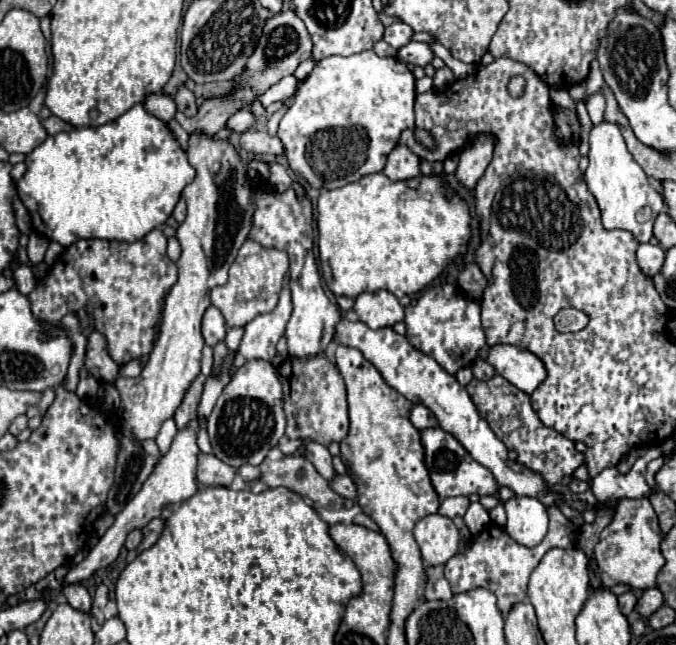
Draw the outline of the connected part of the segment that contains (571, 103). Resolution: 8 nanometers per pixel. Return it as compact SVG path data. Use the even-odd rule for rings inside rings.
M554 89L549 90L550 99L554 105L569 110L574 110L576 107L575 101L570 97L567 89Z

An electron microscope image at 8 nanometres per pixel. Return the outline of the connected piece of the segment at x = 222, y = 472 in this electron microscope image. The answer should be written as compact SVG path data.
M198 453L198 481L202 485L224 485L228 487L234 479L234 469L214 455Z

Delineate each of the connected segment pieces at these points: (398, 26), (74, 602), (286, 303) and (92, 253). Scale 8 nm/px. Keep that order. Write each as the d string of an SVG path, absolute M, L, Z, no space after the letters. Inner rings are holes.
M396 21L390 27L386 27L386 33L384 33L384 41L390 43L394 49L408 45L412 37L414 37L414 29L402 21Z
M70 583L70 585L64 585L64 595L68 599L68 603L74 607L74 609L80 609L84 613L90 613L92 609L92 599L90 599L90 593L86 591L86 587L82 583Z
M286 277L286 285L280 293L280 301L276 309L266 315L258 315L244 327L244 337L234 353L230 373L234 373L252 359L270 361L276 355L276 343L284 335L284 327L290 319L290 311L292 311L292 303L290 303L290 289Z
M154 229L144 239L132 243L106 239L76 241L62 251L50 275L28 297L34 315L50 325L60 325L66 313L78 313L84 335L100 329L116 363L124 365L138 357L146 363L154 343L154 325L162 317L164 297L174 279L176 263L166 255L166 237L160 229Z

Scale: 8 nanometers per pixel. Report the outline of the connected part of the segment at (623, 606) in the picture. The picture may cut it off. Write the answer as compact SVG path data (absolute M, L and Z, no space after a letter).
M626 591L622 595L618 595L618 607L622 611L622 615L630 615L630 611L636 607L636 595L632 591Z

